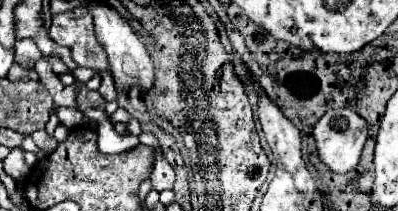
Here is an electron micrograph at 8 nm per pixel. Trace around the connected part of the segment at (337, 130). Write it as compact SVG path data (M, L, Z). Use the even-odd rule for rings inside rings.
M336 108L336 110L328 110L314 126L314 140L318 146L318 156L320 160L332 170L332 172L350 172L358 166L360 162L360 154L362 148L366 144L368 138L368 124L366 120L356 114L350 108Z

